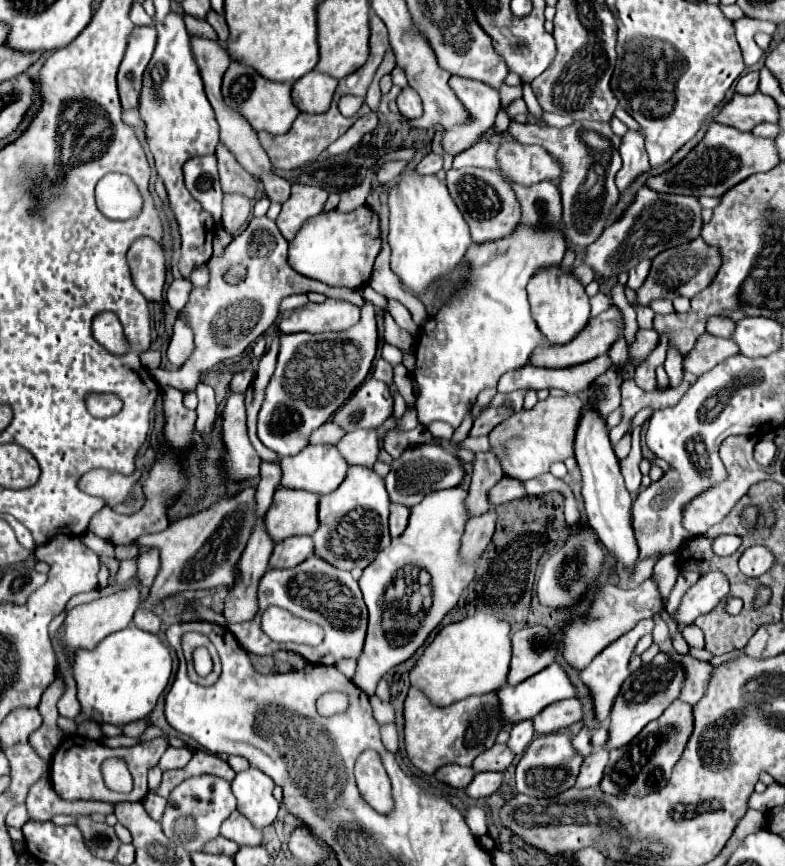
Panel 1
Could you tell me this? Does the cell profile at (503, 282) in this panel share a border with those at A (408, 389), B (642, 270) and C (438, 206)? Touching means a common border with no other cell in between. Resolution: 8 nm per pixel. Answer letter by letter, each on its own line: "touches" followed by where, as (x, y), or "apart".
A: touches (418, 388)
B: apart
C: touches (467, 249)

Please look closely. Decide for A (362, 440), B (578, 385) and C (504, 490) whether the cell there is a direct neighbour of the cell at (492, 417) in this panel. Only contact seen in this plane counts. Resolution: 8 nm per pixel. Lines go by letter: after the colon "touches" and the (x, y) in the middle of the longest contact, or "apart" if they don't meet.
A: apart
B: touches (511, 392)
C: apart

